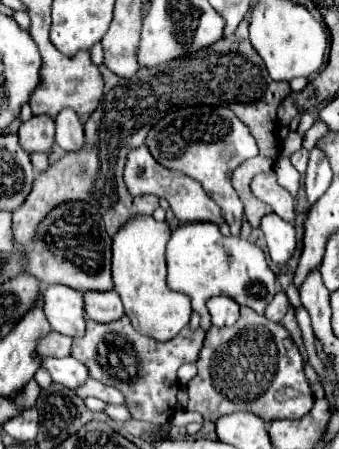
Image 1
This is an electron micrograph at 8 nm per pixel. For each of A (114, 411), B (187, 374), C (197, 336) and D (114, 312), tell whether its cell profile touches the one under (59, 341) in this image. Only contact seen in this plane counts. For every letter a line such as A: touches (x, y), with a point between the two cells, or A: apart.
A: apart
B: apart
C: touches (71, 345)
D: apart

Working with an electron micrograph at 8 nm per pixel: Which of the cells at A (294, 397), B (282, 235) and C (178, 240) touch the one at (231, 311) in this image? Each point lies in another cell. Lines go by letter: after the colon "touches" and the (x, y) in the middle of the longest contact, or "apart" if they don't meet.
A: touches (232, 323)
B: apart
C: touches (218, 295)

